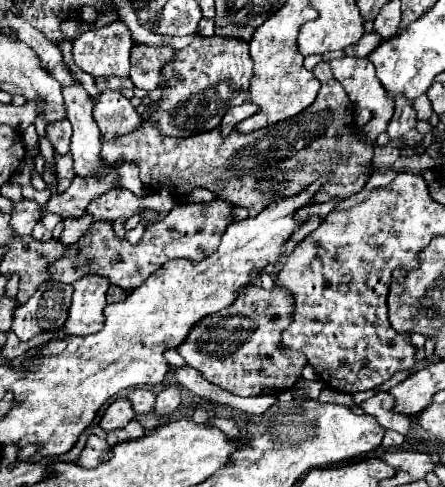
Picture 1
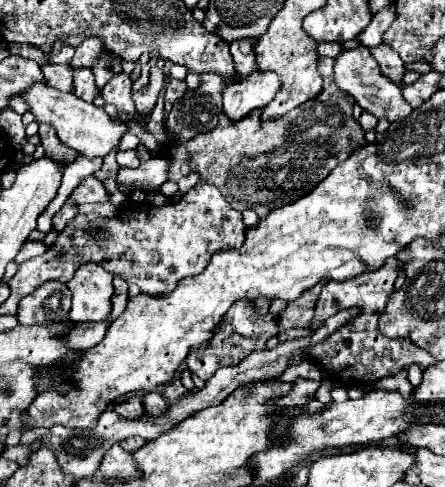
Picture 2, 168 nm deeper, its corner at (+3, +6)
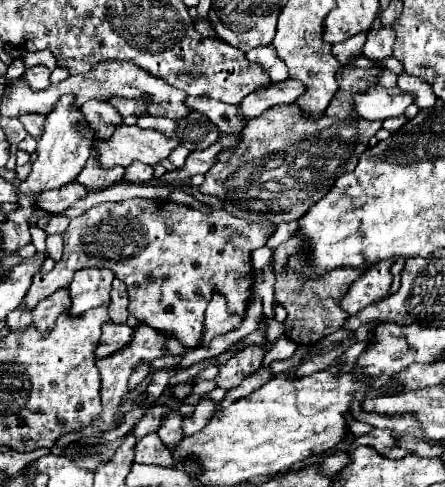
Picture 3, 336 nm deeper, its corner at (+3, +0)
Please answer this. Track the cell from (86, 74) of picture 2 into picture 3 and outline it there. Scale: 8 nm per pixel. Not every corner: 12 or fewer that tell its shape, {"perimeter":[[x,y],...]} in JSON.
{"perimeter":[[84,103],[82,113],[98,139],[110,139],[122,123],[110,103]]}

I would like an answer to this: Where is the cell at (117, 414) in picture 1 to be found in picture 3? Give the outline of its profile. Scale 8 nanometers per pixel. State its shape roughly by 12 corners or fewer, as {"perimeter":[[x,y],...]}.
{"perimeter":[[154,405],[134,425],[132,433],[140,439],[160,429],[164,411],[174,407]]}

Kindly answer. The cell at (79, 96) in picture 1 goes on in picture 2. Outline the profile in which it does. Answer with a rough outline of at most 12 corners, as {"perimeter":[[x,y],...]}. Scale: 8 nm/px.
{"perimeter":[[68,64],[42,67],[48,85],[72,91],[72,69]]}

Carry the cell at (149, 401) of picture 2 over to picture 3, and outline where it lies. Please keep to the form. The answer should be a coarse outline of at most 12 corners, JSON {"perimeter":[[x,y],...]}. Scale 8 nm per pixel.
{"perimeter":[[176,411],[162,419],[158,437],[172,451],[180,439],[182,415]]}

